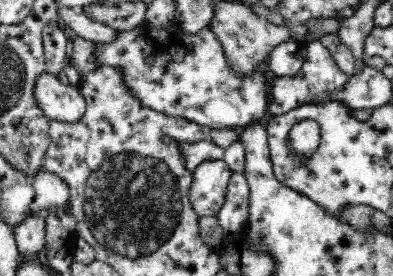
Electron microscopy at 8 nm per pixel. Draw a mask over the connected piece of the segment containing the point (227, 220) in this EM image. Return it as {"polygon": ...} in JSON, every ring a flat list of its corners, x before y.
{"polygon":[[240,172,230,174,225,200,217,213,224,233,241,232,247,224,249,204,249,185,245,175]]}

